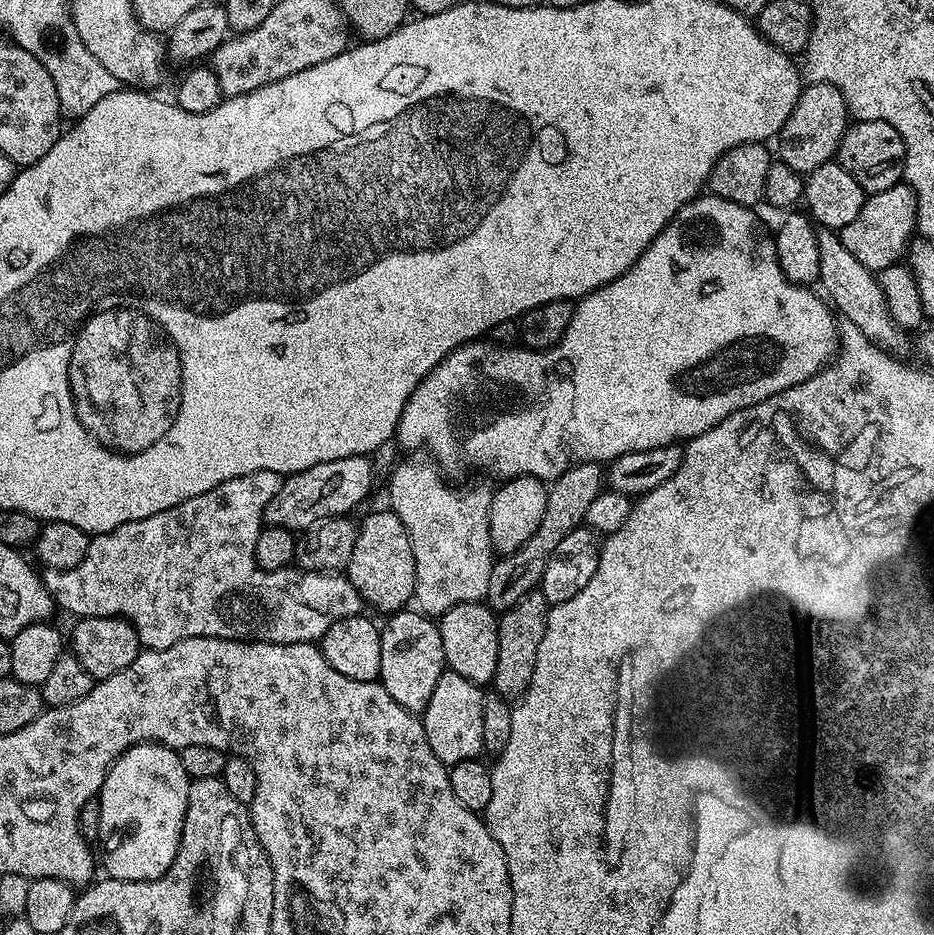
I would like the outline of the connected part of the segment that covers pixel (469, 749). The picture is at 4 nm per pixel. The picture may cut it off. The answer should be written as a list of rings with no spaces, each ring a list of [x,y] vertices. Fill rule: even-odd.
[[[445,670],[438,678],[438,686],[434,686],[434,694],[430,694],[430,702],[425,706],[422,719],[426,730],[426,742],[430,742],[430,750],[445,766],[451,766],[463,760],[477,759],[484,752],[482,742],[482,702],[485,693],[481,685],[462,678],[462,674]]]

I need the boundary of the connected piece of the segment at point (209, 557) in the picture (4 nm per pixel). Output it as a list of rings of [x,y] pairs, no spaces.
[[[254,470],[254,474],[242,474],[242,478],[230,478],[226,482],[222,482],[218,486],[214,486],[214,490],[206,490],[206,494],[198,494],[194,498],[186,498],[186,502],[178,502],[178,506],[170,506],[170,510],[162,510],[158,514],[150,514],[150,518],[142,518],[138,522],[126,522],[122,526],[118,526],[109,532],[102,532],[93,535],[88,542],[88,549],[86,550],[86,558],[82,558],[82,562],[78,562],[78,566],[74,566],[74,570],[54,570],[53,568],[44,568],[42,572],[42,579],[46,590],[52,595],[53,605],[65,608],[68,612],[73,612],[73,617],[83,618],[85,616],[120,616],[123,620],[129,620],[134,626],[134,630],[138,634],[141,645],[145,649],[151,650],[153,648],[169,648],[174,646],[174,642],[182,642],[186,638],[222,638],[223,640],[268,640],[272,644],[310,644],[318,642],[326,634],[326,630],[330,630],[330,626],[335,620],[341,620],[347,616],[359,616],[362,612],[362,601],[358,590],[354,590],[354,586],[348,580],[347,575],[344,574],[329,574],[327,572],[305,572],[299,566],[289,566],[287,568],[274,568],[265,570],[256,565],[256,547],[258,546],[258,538],[262,529],[265,527],[264,511],[270,502],[270,498],[274,498],[274,494],[278,494],[278,490],[282,486],[285,477],[274,470]]]

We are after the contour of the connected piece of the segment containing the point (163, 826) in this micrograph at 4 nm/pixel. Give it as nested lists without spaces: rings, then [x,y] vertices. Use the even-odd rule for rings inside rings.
[[[136,744],[133,748],[127,748],[124,753],[116,757],[112,767],[104,776],[104,784],[100,787],[100,839],[99,847],[104,847],[104,860],[102,856],[102,868],[104,868],[109,877],[113,880],[156,880],[162,874],[166,874],[170,870],[170,866],[176,857],[176,851],[180,845],[180,835],[182,834],[182,826],[184,825],[184,815],[186,814],[186,806],[188,805],[188,785],[190,781],[186,770],[182,770],[182,762],[177,749],[167,748],[165,744]]]

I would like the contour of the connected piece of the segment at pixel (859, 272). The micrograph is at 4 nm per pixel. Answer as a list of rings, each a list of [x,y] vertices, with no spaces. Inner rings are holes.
[[[817,227],[818,238],[818,270],[820,271],[819,287],[824,287],[823,295],[830,301],[831,307],[843,319],[854,322],[871,344],[877,344],[883,352],[896,358],[904,358],[913,351],[914,344],[909,333],[900,328],[890,318],[888,299],[882,290],[877,273],[870,271],[846,246],[842,246],[837,229]]]

